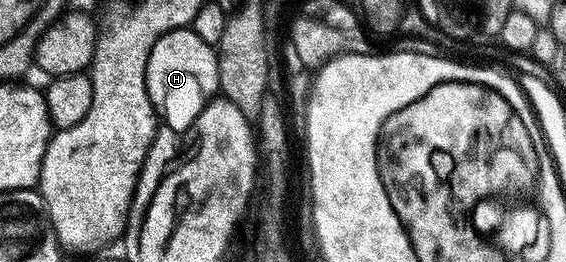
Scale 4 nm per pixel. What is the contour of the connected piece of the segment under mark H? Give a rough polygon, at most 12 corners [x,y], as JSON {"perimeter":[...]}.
{"perimeter":[[193,27],[166,32],[146,89],[169,131],[191,131],[219,91],[218,53]]}

